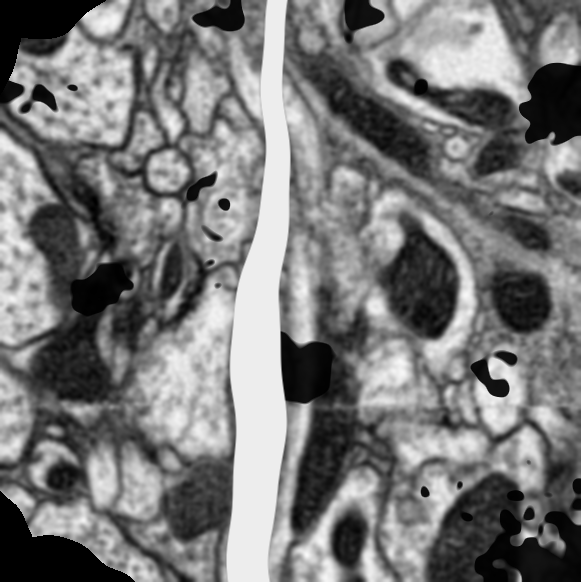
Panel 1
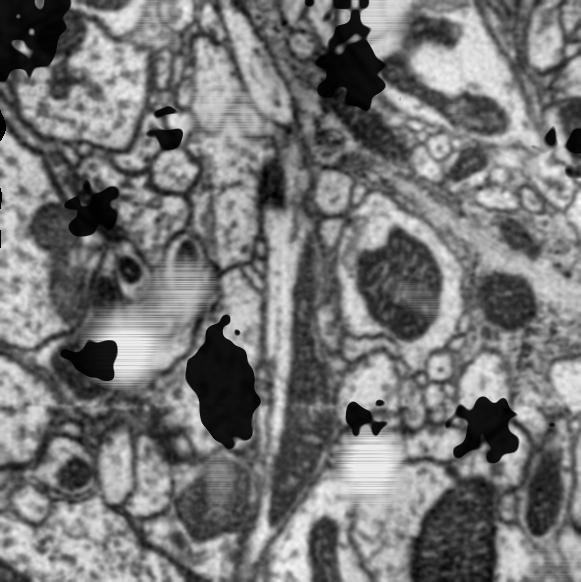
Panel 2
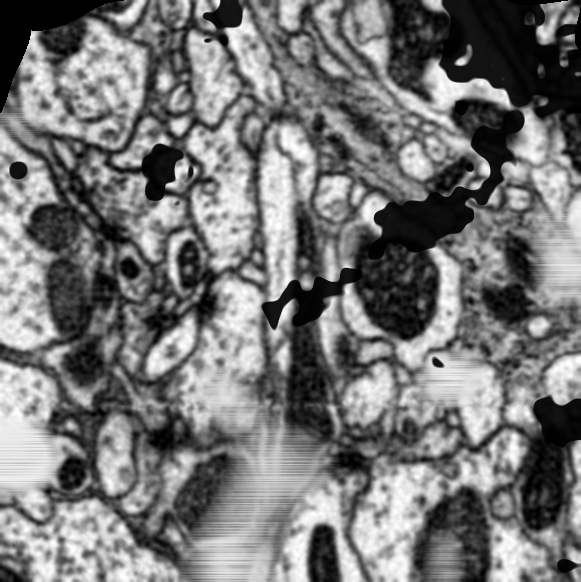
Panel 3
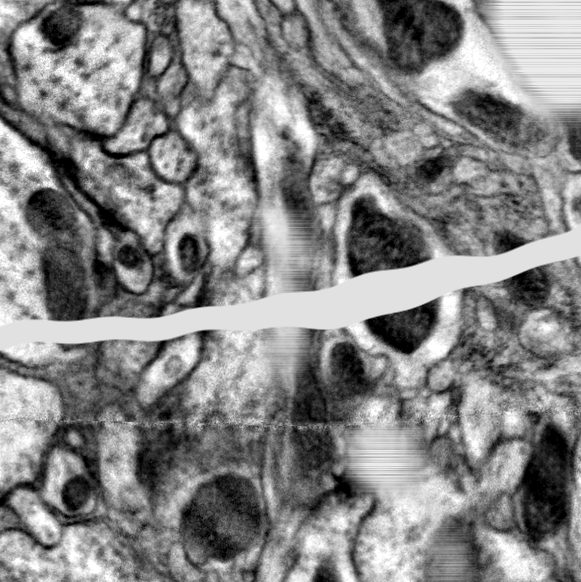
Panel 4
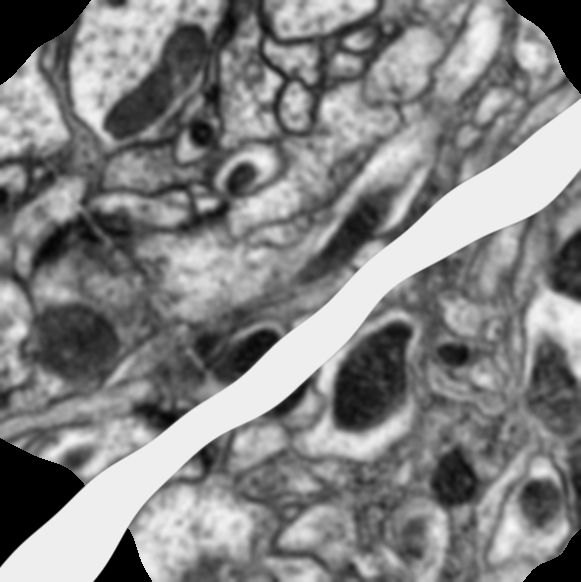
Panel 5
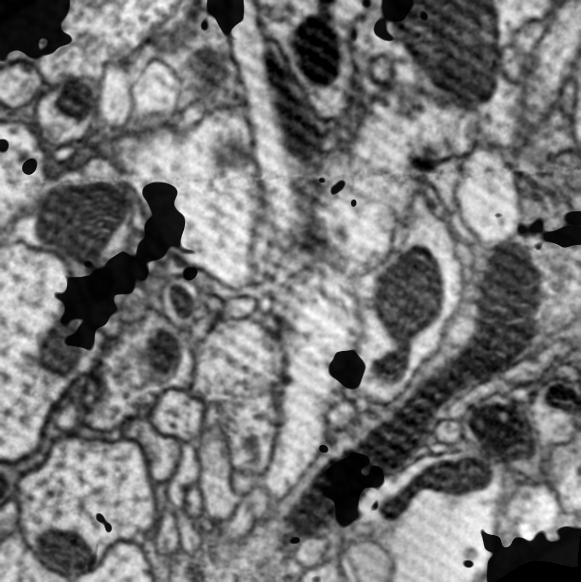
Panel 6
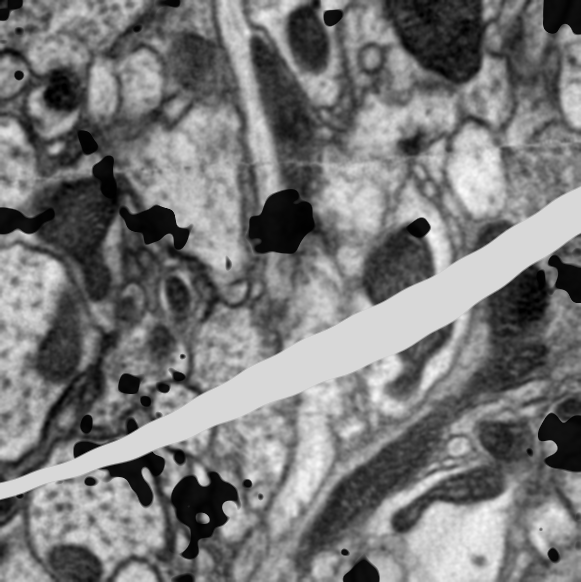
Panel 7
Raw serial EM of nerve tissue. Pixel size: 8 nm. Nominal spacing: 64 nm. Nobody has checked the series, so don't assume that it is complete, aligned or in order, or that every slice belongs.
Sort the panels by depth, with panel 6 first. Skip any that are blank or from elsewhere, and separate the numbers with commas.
6, 7, 1, 2, 3, 4, 5

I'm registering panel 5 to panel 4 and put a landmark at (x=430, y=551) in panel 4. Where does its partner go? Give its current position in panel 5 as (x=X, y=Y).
(x=191, y=556)

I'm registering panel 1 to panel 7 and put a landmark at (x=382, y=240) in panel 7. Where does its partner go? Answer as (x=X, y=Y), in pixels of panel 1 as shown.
(x=410, y=321)

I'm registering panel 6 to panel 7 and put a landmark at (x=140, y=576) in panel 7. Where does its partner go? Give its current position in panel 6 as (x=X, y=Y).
(x=128, y=558)

